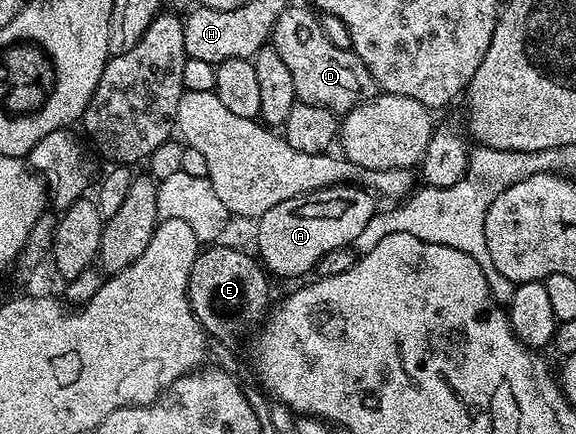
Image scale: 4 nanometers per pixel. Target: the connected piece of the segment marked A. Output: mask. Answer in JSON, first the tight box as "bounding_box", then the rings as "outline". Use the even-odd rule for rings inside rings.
{"bounding_box":[255,184,375,278],"outline":[[[352,184],[328,186],[311,194],[275,204],[258,221],[255,250],[266,271],[281,278],[297,278],[312,271],[321,257],[332,249],[352,246],[355,236],[363,232],[367,220],[375,213],[374,195]]]}

